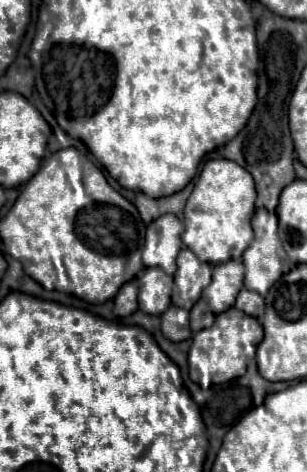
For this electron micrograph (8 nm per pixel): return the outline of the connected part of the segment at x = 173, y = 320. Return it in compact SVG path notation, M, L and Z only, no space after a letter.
M171 305L163 315L161 315L161 331L169 341L183 341L191 337L189 331L189 313L181 307Z

